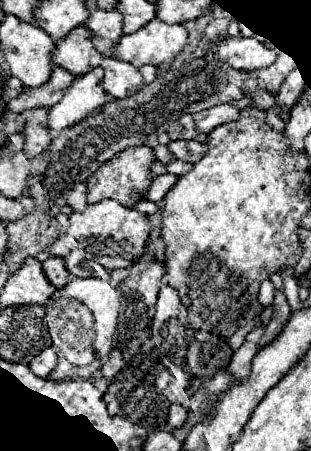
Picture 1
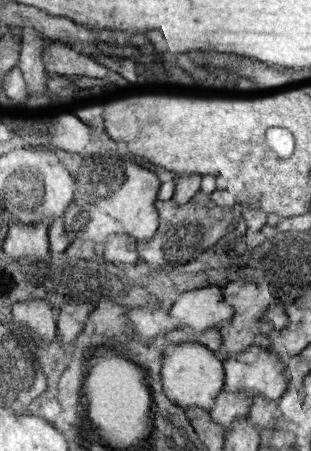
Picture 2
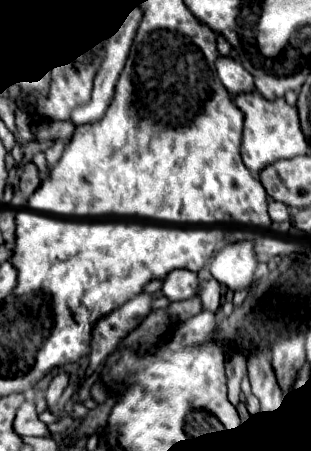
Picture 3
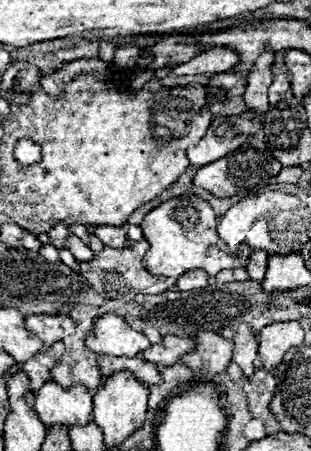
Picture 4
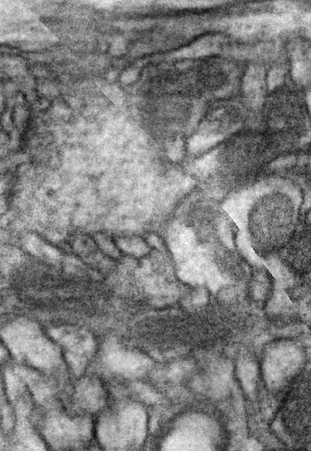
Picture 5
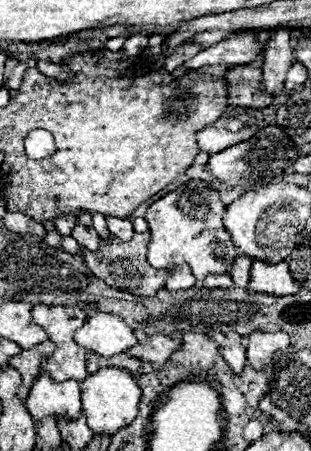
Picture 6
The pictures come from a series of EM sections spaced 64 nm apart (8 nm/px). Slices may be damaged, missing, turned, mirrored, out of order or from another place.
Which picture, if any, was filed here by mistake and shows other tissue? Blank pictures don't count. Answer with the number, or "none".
3

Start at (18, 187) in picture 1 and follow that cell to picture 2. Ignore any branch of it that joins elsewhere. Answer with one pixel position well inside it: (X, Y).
(108, 318)

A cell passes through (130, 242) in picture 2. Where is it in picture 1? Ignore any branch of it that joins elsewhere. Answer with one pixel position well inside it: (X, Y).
(76, 199)

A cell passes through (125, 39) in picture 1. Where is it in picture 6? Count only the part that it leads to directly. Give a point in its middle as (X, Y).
(11, 320)

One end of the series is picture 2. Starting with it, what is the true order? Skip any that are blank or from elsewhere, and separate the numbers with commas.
2, 6, 4, 5, 1

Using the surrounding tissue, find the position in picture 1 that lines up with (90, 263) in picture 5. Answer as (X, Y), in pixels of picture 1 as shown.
(180, 142)

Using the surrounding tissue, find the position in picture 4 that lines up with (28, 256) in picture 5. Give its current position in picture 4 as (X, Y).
(10, 250)

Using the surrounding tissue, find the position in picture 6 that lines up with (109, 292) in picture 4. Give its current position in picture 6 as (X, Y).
(120, 286)

